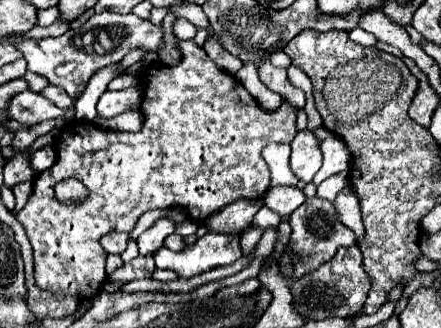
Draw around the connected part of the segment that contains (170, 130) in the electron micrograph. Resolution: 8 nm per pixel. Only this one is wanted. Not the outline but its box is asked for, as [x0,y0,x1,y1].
[16,41,298,301]

